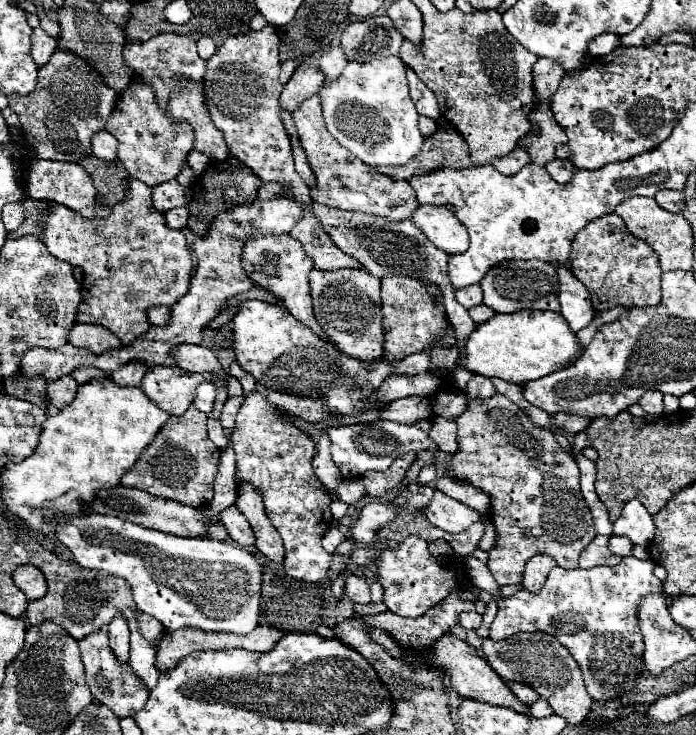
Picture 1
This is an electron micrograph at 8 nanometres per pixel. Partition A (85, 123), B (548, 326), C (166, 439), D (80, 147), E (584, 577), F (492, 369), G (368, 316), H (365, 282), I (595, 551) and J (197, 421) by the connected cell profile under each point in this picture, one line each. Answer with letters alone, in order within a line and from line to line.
A D
B F
C J
E
G H
I

